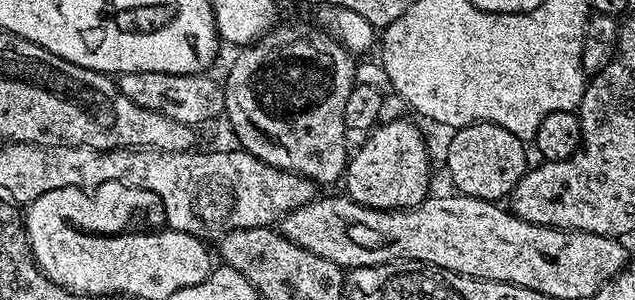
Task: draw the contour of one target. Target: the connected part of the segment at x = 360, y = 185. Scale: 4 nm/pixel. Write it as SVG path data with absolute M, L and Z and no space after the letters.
M387 121L375 126L366 134L363 146L350 154L345 170L346 196L374 209L412 209L427 200L431 185L431 157L427 154L427 141L423 133L411 121Z

